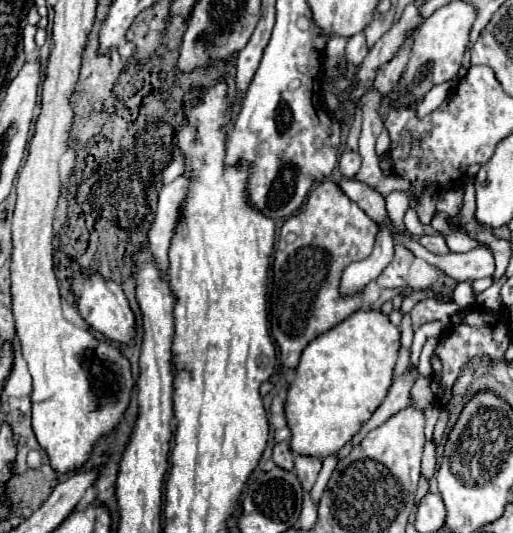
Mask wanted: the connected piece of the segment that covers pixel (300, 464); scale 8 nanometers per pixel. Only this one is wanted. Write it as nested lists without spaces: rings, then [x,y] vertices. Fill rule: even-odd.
[[[295,453],[295,471],[299,475],[299,481],[305,491],[311,491],[315,485],[315,479],[321,471],[321,459],[319,457],[309,457],[309,455],[299,455]]]

